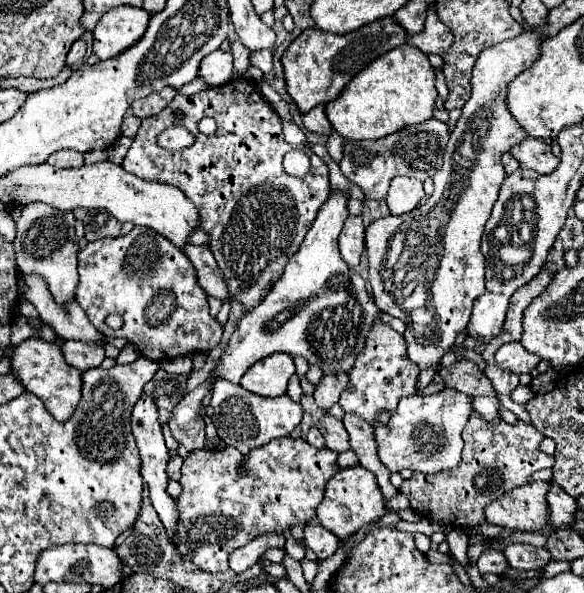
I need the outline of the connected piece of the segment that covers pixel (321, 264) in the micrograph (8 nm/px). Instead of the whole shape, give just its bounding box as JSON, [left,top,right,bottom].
[210,192,378,384]

